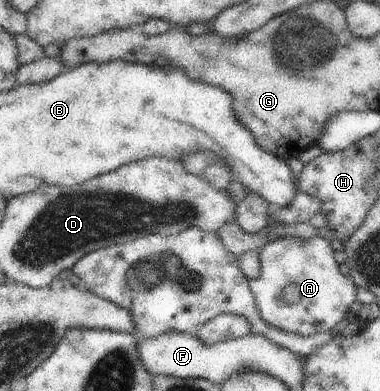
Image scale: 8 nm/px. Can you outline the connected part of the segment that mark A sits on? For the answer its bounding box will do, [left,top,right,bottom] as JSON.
[249,235,356,335]

